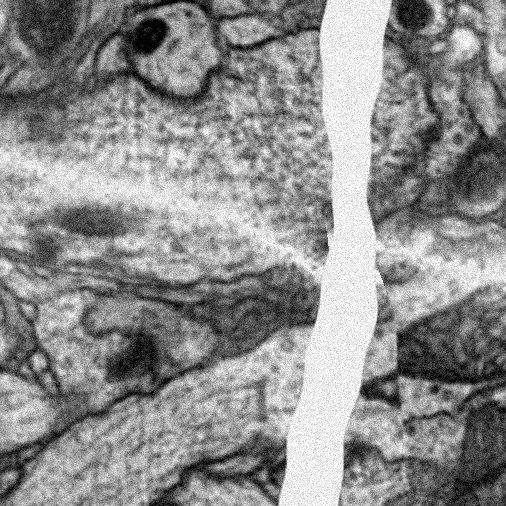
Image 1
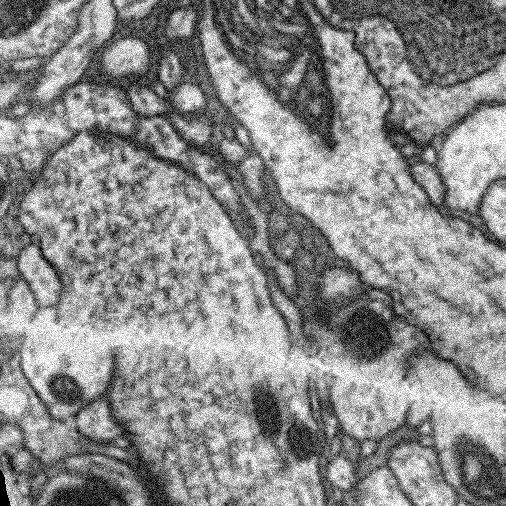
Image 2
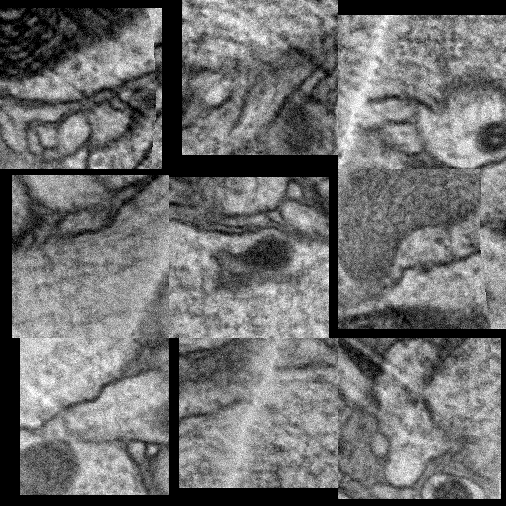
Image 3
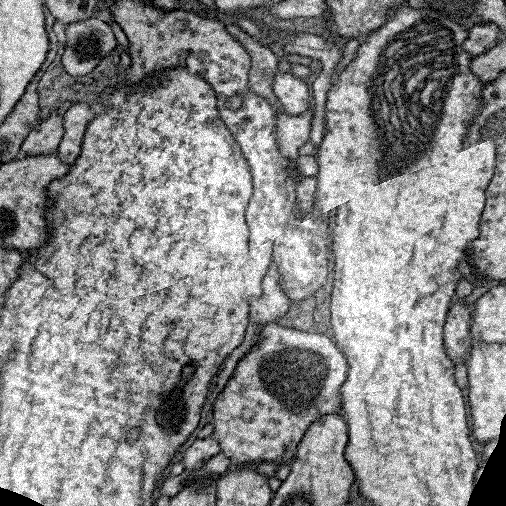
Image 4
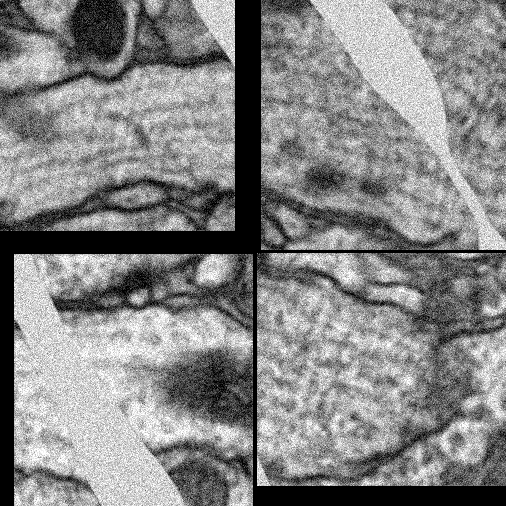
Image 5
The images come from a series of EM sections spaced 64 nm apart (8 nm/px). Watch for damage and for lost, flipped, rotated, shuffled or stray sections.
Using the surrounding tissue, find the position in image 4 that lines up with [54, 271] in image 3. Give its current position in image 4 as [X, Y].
[422, 275]

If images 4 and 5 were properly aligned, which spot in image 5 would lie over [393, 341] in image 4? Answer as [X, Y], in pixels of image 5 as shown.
[130, 129]

